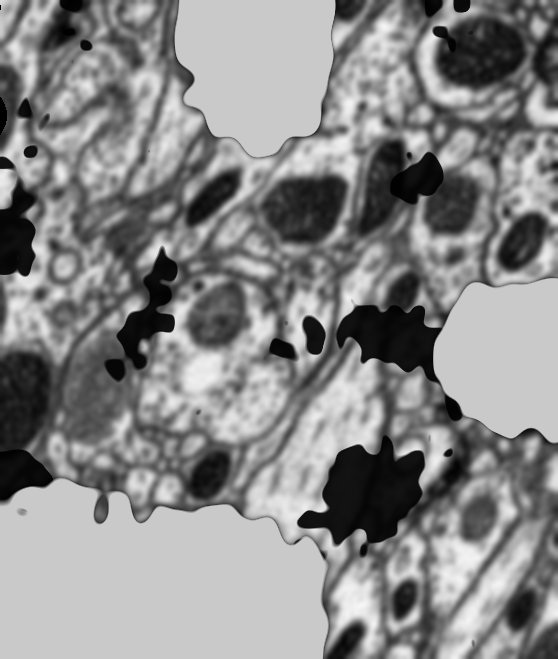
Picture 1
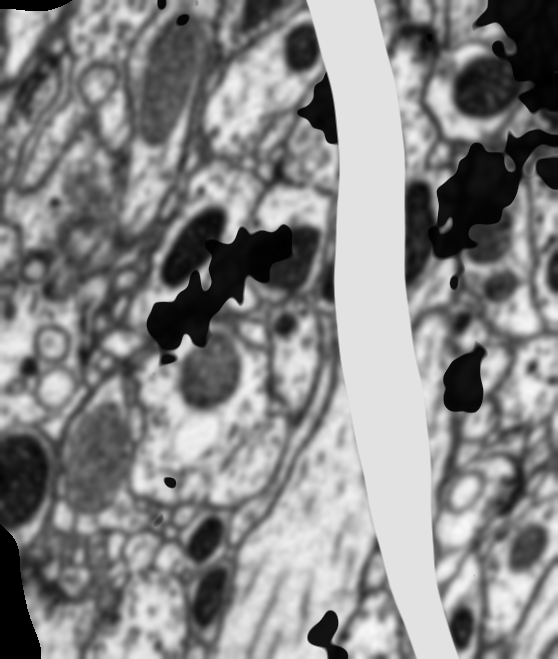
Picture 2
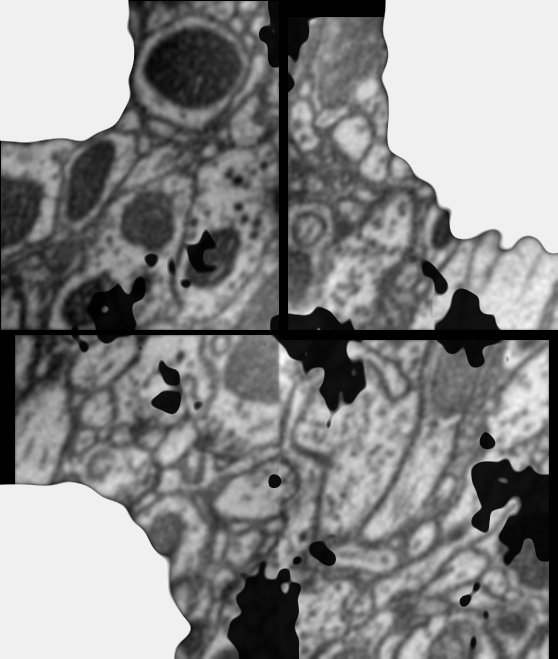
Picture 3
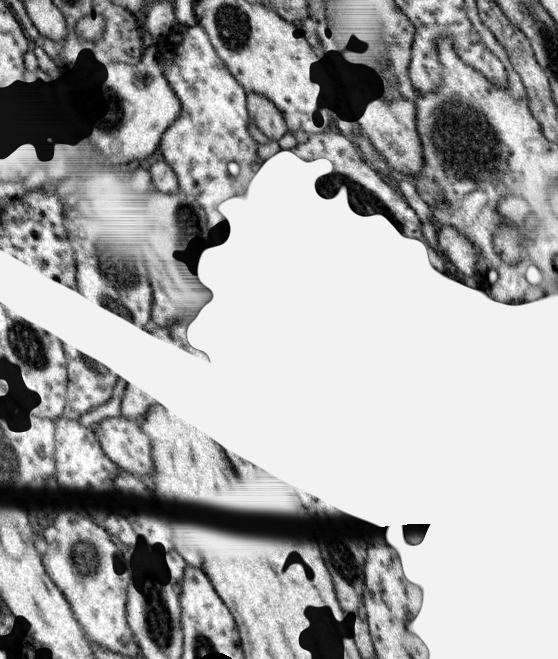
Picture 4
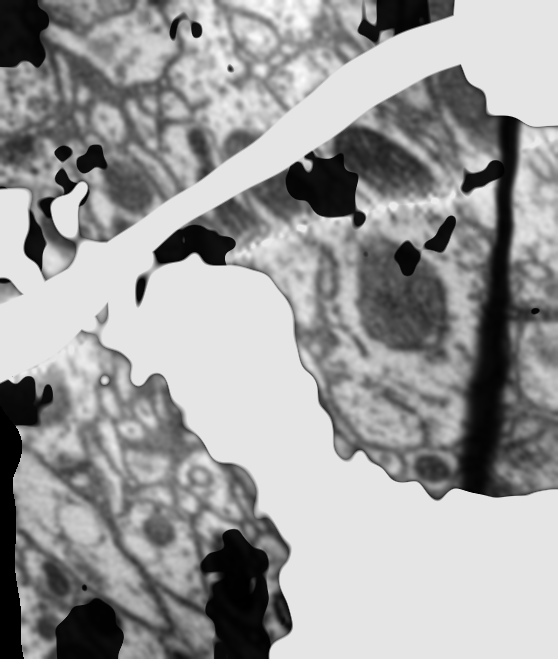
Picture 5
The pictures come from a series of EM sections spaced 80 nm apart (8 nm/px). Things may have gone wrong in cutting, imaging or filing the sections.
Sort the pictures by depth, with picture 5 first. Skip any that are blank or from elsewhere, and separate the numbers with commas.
5, 4, 2, 1, 3

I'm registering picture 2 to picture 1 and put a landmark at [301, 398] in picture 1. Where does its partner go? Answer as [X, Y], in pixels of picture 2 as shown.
[292, 454]

